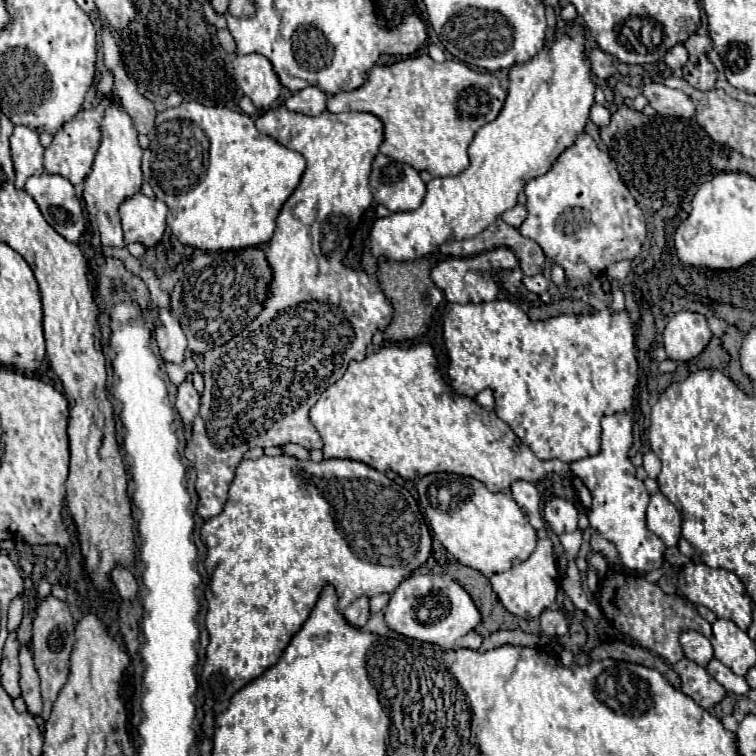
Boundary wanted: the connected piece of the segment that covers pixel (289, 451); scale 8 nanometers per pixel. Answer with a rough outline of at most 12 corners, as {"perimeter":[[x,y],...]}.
{"perimeter":[[295,443],[283,445],[283,453],[309,459],[309,451]]}

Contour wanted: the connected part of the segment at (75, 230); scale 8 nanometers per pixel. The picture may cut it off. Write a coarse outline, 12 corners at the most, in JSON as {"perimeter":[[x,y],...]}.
{"perimeter":[[35,175],[25,191],[67,241],[85,231],[69,179]]}

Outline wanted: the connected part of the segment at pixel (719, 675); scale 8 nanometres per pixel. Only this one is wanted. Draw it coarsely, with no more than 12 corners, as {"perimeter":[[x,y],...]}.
{"perimeter":[[717,659],[707,671],[733,695],[745,695],[745,677],[735,675]]}

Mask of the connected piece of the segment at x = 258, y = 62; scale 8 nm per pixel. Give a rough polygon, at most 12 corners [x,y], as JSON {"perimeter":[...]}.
{"perimeter":[[237,55],[235,81],[259,111],[279,97],[281,83],[259,55]]}

